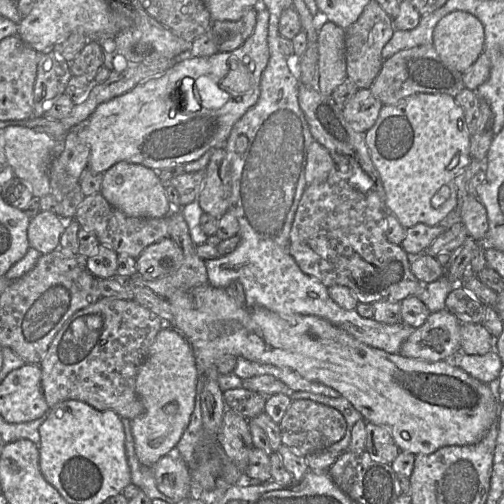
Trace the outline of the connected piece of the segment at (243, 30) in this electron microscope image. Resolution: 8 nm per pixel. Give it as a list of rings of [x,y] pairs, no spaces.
[[[249,9],[239,20],[212,21],[209,30],[219,52],[233,51],[239,48],[253,33],[257,19],[257,10]]]

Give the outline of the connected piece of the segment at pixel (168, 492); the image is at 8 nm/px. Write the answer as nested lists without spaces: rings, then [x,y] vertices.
[[[175,452],[160,458],[153,465],[152,471],[159,492],[175,503],[189,497],[190,469]]]

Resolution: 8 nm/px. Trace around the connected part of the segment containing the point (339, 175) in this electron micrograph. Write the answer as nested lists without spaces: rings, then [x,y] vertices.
[[[334,163],[334,167],[328,178],[322,183],[313,183],[306,186],[304,193],[299,201],[295,217],[292,223],[289,236],[289,252],[294,258],[302,272],[320,280],[326,287],[341,285],[349,288],[356,297],[358,303],[372,304],[374,302],[401,302],[407,297],[416,296],[420,292],[423,284],[414,276],[410,269],[410,255],[408,255],[401,245],[390,243],[385,236],[386,222],[385,217],[389,213],[385,207],[384,200],[379,197],[374,189],[362,192],[349,182],[350,172],[341,171]]]

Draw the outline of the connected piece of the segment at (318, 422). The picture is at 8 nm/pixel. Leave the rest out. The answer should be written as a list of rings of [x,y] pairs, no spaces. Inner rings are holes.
[[[308,399],[292,400],[278,425],[282,445],[302,456],[326,450],[340,441],[346,431],[345,419],[338,410]]]

